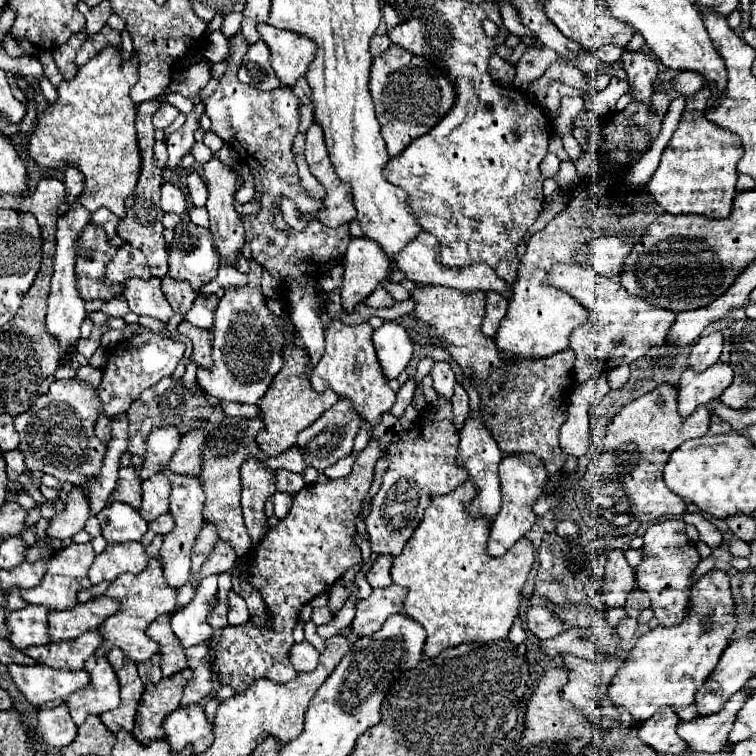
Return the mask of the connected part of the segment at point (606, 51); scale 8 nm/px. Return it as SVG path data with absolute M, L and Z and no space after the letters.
M612 44L605 45L592 52L600 61L605 62L606 64L611 64L619 60L621 58L621 54L623 54L623 50L621 50L621 48Z

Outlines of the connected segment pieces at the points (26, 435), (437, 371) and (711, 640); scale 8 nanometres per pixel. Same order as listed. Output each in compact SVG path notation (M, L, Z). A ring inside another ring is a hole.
M55 380L49 392L35 400L35 404L15 418L15 430L19 432L19 448L25 456L25 466L57 478L61 484L71 482L83 486L95 478L103 466L105 444L97 440L93 428L101 412L97 402L97 388L91 388L77 380Z
M435 362L431 368L431 378L433 378L433 390L441 396L451 400L453 396L453 386L455 386L455 374L447 362Z
M723 570L707 572L691 590L691 608L679 626L657 626L639 636L635 646L627 652L625 662L609 682L607 696L617 706L627 710L637 722L649 720L661 706L685 708L693 704L695 692L705 684L711 670L717 666L729 636L735 630L733 596L729 588L729 574ZM709 616L709 628L703 620Z

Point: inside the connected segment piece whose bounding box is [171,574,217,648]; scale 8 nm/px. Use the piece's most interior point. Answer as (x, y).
(190, 625)

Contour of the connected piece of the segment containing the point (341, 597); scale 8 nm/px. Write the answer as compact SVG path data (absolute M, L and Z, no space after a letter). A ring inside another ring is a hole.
M335 584L333 588L331 588L331 598L329 598L329 608L333 610L333 612L339 612L339 608L345 604L345 600L347 600L347 590L343 590L343 586L339 586L339 584Z

